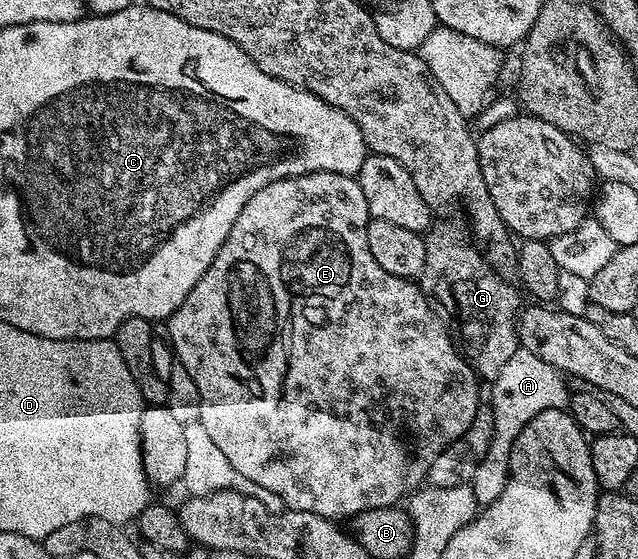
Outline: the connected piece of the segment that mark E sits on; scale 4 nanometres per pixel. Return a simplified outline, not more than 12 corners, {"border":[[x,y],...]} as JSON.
{"border":[[340,172],[251,193],[165,324],[236,477],[394,508],[480,377]]}

